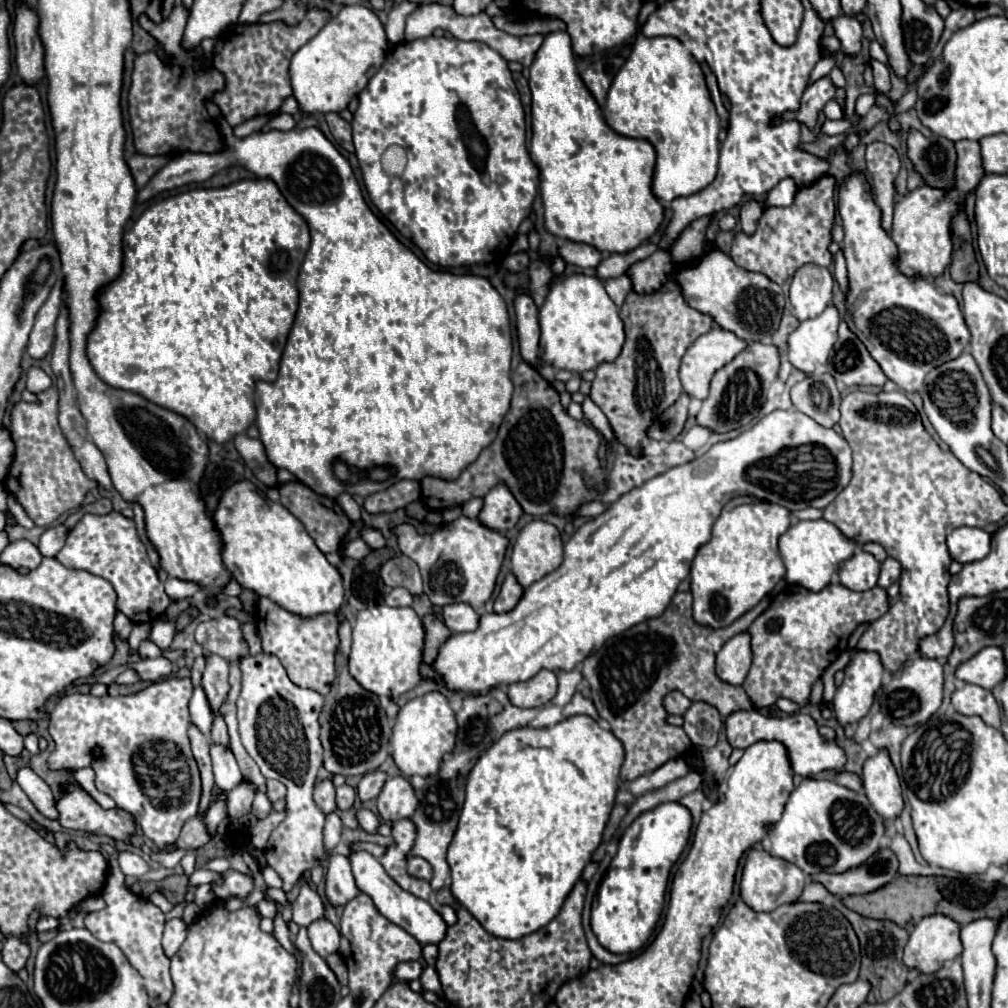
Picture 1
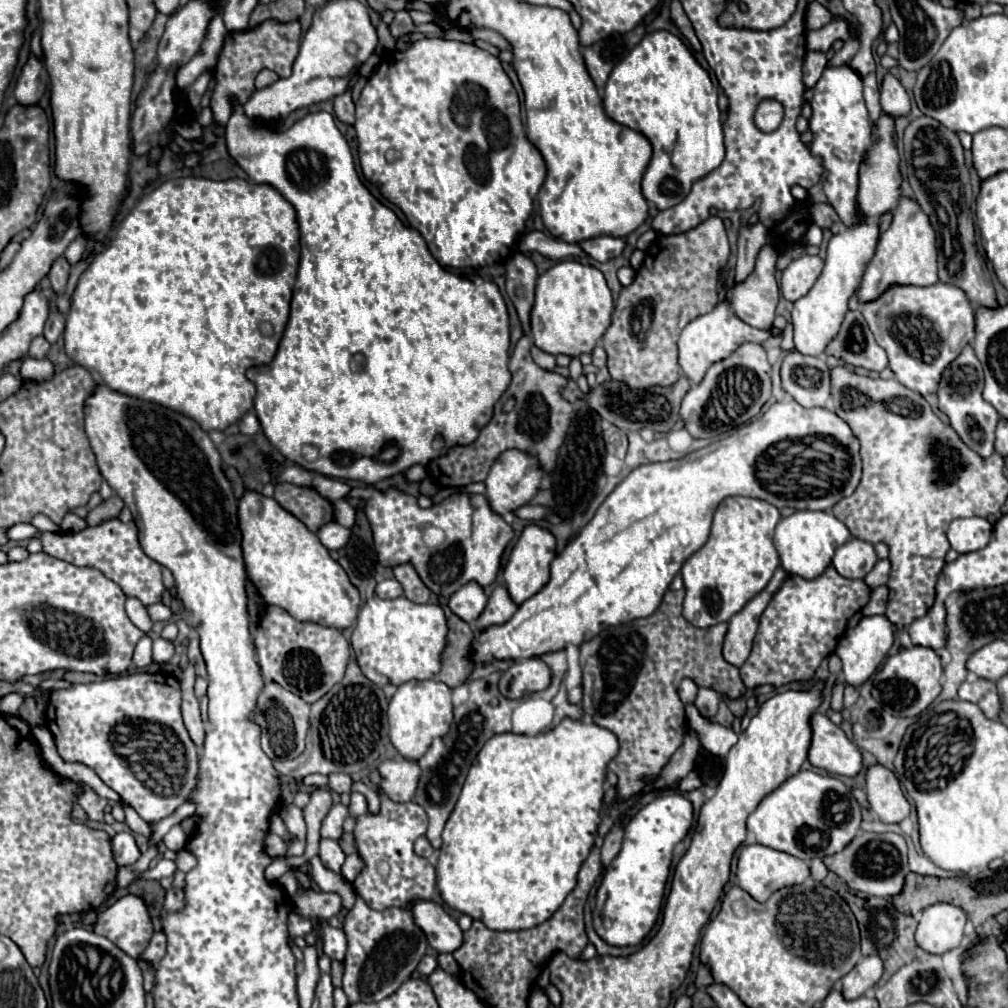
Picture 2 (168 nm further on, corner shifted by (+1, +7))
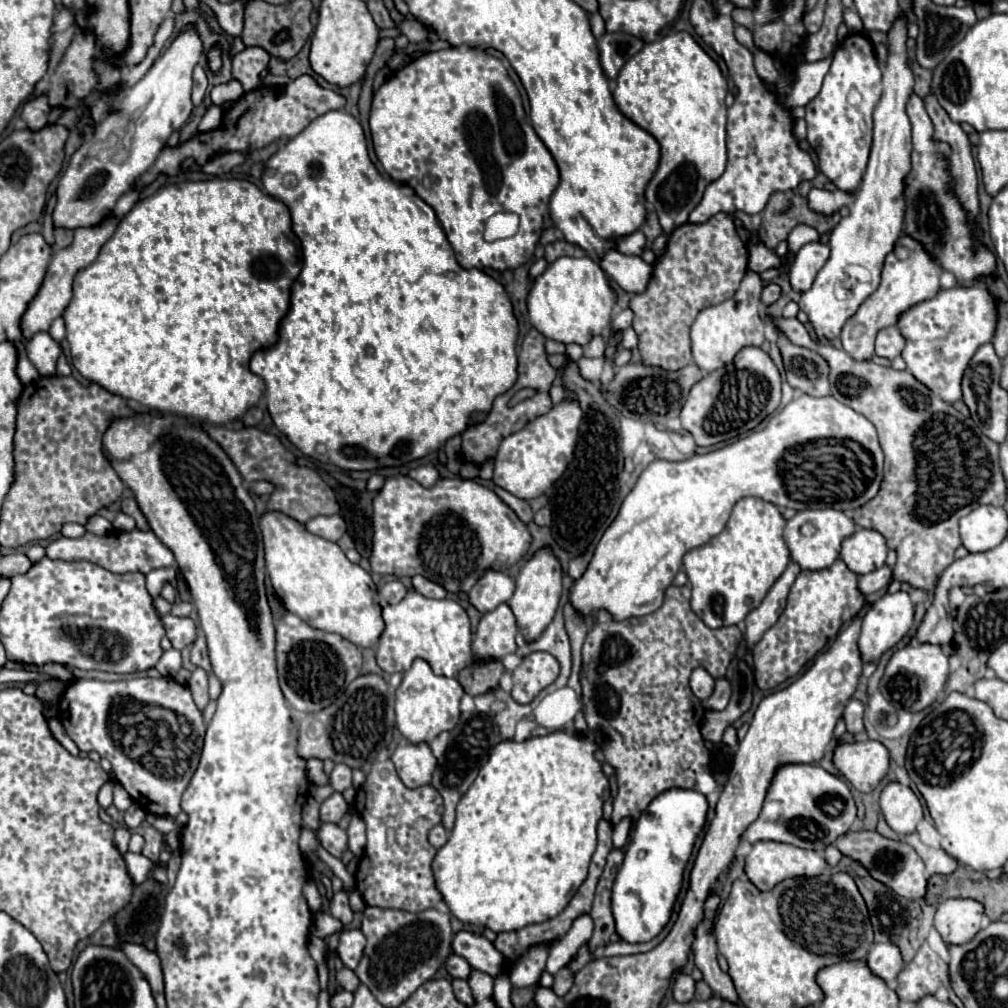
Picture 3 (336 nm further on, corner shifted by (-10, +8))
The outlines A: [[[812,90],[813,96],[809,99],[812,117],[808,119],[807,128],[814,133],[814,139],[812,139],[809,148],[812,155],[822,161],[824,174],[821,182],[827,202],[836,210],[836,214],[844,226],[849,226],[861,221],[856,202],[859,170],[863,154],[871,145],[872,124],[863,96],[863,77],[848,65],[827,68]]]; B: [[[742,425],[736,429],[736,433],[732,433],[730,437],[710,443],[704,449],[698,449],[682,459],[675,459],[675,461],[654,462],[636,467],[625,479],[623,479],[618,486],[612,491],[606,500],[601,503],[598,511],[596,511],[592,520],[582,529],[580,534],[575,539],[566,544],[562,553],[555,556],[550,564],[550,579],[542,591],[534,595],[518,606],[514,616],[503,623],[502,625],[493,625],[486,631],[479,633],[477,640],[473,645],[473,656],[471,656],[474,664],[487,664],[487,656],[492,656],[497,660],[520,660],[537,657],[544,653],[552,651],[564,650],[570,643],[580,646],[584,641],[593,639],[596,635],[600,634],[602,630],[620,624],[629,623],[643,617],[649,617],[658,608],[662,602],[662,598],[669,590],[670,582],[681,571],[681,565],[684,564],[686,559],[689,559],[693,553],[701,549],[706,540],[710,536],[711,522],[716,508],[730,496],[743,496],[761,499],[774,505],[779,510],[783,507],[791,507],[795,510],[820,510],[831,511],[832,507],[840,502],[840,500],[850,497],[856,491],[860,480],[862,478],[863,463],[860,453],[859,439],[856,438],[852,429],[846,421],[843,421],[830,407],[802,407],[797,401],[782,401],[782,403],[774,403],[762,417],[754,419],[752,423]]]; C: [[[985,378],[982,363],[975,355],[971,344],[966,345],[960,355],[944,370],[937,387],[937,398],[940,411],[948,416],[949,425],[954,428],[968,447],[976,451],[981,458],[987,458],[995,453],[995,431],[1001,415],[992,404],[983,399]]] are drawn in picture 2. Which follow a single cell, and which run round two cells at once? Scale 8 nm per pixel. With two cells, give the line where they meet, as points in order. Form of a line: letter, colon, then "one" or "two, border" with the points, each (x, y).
A: one
B: one
C: one

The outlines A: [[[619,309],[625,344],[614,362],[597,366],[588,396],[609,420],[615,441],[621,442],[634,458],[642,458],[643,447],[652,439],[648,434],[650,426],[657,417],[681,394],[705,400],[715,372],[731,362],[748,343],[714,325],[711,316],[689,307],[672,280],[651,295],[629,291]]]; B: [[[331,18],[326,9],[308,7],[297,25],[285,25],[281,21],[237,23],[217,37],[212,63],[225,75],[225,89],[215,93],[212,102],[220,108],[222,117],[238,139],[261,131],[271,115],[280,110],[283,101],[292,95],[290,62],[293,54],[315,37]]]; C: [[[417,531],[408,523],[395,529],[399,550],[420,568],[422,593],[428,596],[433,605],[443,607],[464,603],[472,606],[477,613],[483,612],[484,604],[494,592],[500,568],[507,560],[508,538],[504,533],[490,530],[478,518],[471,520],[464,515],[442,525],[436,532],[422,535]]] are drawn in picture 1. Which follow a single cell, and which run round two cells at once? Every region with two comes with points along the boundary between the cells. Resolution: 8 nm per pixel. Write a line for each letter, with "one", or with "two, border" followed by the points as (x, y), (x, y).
A: two, border (714, 326), (703, 333), (684, 352), (680, 360), (677, 375), (684, 392)
B: two, border (268, 118), (265, 115), (256, 115), (232, 127)
C: one

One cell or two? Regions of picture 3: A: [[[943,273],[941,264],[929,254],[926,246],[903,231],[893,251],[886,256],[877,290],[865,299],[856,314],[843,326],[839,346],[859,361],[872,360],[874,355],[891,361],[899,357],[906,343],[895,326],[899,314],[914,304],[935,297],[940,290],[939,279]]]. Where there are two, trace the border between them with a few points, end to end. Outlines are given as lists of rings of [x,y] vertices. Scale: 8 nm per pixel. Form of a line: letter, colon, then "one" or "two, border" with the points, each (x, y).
A: two, border (894, 325), (882, 327), (875, 334), (873, 343), (874, 354)

